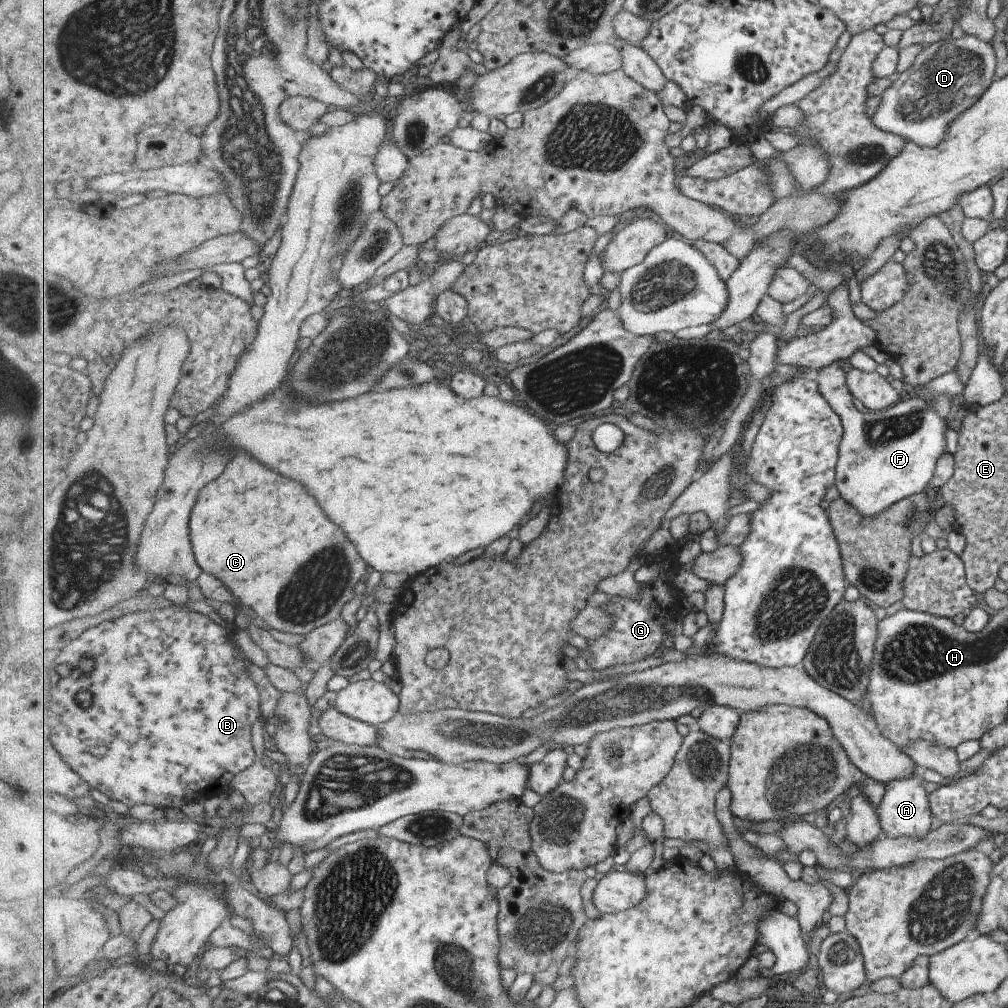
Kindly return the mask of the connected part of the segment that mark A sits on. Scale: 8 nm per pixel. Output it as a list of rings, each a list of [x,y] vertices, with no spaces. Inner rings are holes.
[[[924,766],[907,779],[901,781],[890,781],[885,784],[886,791],[880,804],[880,813],[878,813],[879,825],[882,834],[896,839],[898,837],[910,837],[921,839],[928,834],[932,828],[932,811],[928,802],[929,793],[922,786],[921,773]]]

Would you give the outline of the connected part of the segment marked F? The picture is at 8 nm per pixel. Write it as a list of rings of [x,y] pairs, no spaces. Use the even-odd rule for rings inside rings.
[[[838,362],[819,368],[816,381],[821,394],[844,420],[844,440],[840,444],[836,485],[841,498],[864,518],[875,519],[888,510],[889,506],[891,507],[912,495],[922,493],[934,474],[936,460],[945,452],[944,429],[949,427],[946,424],[946,417],[942,416],[941,412],[928,400],[919,398],[910,400],[904,398],[881,411],[859,412],[852,403],[845,372]]]

